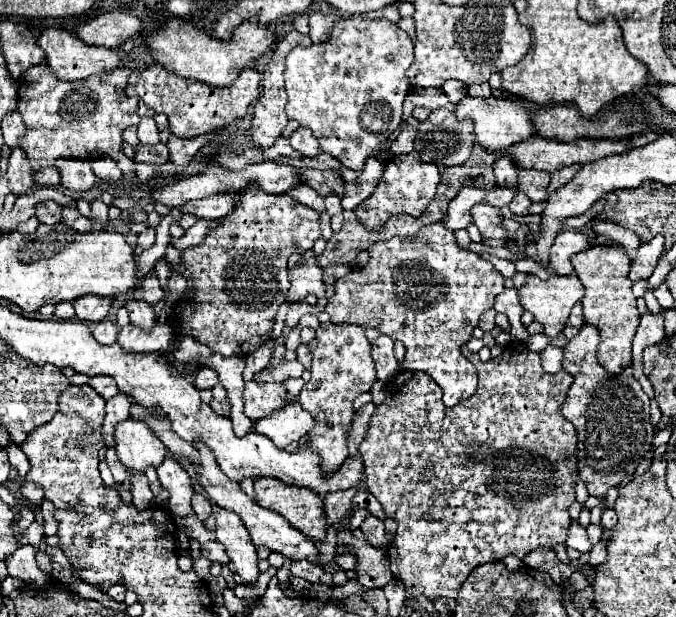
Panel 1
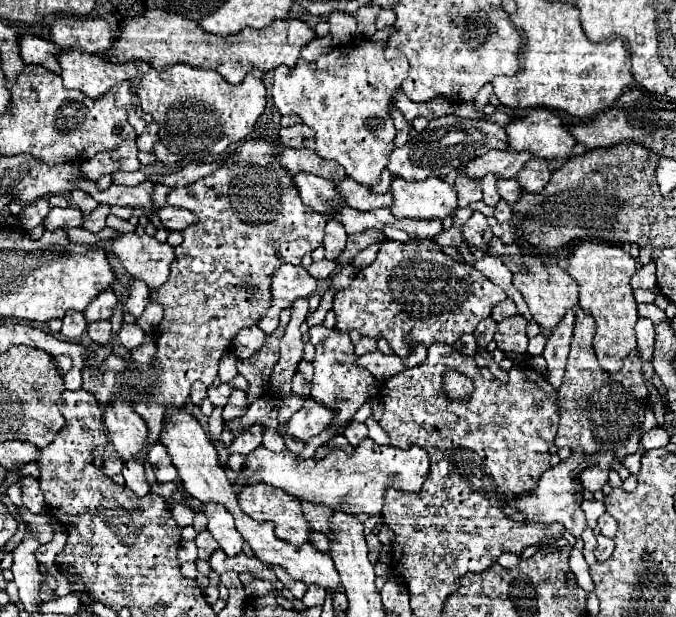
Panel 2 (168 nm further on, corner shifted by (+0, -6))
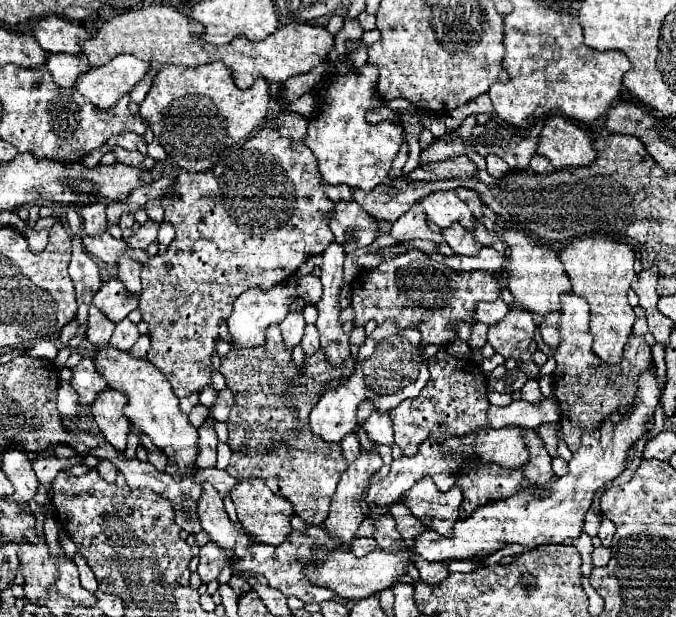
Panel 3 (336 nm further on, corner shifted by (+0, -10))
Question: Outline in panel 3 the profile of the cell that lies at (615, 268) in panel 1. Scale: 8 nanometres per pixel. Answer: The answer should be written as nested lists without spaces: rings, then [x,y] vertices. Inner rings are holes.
[[[603,236],[574,238],[559,254],[559,260],[565,264],[573,292],[583,296],[591,306],[591,336],[593,352],[607,364],[617,364],[623,358],[623,346],[633,330],[635,312],[627,302],[627,292],[635,280],[635,252],[625,242],[605,240]]]

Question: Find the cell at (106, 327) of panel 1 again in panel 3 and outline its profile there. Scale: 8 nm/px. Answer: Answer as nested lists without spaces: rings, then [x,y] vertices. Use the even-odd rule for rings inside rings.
[[[89,306],[89,320],[87,320],[87,338],[95,344],[95,346],[103,346],[111,340],[115,324],[109,322],[109,318],[101,316],[101,312],[97,312],[95,306]]]

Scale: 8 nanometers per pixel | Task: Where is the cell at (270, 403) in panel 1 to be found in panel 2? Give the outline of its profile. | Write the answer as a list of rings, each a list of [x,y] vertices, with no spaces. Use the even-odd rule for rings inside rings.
[[[233,390],[231,396],[229,396],[229,402],[225,404],[225,410],[223,410],[223,418],[225,420],[235,420],[235,418],[241,418],[245,412],[247,412],[247,394],[241,392],[241,390]]]

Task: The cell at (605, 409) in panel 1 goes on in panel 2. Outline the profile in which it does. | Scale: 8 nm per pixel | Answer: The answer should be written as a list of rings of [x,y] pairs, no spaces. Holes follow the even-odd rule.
[[[577,308],[575,332],[571,340],[571,352],[565,366],[563,384],[559,388],[559,430],[555,438],[557,448],[568,447],[572,450],[581,446],[585,454],[597,454],[597,466],[589,466],[585,474],[581,474],[581,484],[589,492],[597,492],[607,484],[609,472],[613,470],[613,462],[617,458],[635,454],[641,442],[641,426],[645,418],[645,402],[647,402],[647,388],[641,378],[639,366],[639,352],[633,350],[621,368],[619,374],[609,374],[601,370],[593,352],[593,334],[595,322],[593,318]]]

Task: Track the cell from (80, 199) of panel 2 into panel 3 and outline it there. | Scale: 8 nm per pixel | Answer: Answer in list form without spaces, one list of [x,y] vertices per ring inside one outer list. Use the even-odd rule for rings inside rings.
[[[97,202],[91,206],[81,208],[83,218],[83,230],[87,236],[97,236],[107,230],[107,218],[105,218],[105,204]]]

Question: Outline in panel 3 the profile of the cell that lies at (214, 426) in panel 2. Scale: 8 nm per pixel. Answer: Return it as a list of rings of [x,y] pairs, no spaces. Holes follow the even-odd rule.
[[[209,416],[205,424],[199,428],[199,456],[197,456],[197,468],[211,468],[217,462],[217,434],[213,430],[213,418]]]

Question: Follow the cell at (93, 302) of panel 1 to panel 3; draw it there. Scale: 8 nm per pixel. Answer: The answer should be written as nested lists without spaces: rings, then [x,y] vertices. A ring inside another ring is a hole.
[[[111,278],[103,282],[99,292],[93,298],[93,306],[97,306],[111,322],[123,320],[129,312],[133,312],[139,304],[139,298],[125,290],[119,278]]]

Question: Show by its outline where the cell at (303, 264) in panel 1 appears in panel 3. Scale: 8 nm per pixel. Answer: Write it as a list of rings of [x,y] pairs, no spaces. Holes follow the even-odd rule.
[[[293,282],[289,284],[277,284],[273,290],[247,290],[241,294],[235,304],[233,304],[233,314],[227,318],[227,328],[229,328],[229,338],[233,348],[257,348],[265,344],[265,332],[271,324],[283,322],[283,318],[289,314],[289,304],[291,300],[297,298],[297,286]]]

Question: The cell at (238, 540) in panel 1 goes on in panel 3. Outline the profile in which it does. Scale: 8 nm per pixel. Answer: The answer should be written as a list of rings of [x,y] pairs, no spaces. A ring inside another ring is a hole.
[[[203,482],[203,492],[197,504],[197,516],[199,516],[203,530],[211,536],[211,540],[217,546],[221,546],[223,550],[235,548],[237,528],[229,520],[223,508],[223,498],[217,494],[217,490],[209,482]]]

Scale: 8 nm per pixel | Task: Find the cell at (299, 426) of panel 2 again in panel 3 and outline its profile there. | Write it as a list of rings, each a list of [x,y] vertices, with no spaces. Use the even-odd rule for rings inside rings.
[[[383,322],[359,346],[353,376],[345,380],[345,384],[341,384],[339,388],[323,394],[321,400],[313,406],[309,416],[311,432],[327,442],[341,442],[343,436],[357,430],[359,426],[357,408],[363,400],[371,400],[375,410],[385,414],[395,406],[399,406],[401,400],[417,398],[417,394],[425,388],[427,380],[429,380],[429,372],[423,360],[421,332],[417,328],[397,330],[393,322]],[[411,346],[415,346],[415,350],[405,350]]]

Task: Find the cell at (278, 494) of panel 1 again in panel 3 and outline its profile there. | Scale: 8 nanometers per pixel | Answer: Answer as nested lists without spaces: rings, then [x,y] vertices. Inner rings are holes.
[[[241,480],[235,484],[229,496],[235,504],[241,526],[255,542],[269,544],[269,546],[279,546],[281,542],[285,542],[285,538],[291,532],[289,518],[293,516],[293,506],[283,496],[273,494],[263,480]]]

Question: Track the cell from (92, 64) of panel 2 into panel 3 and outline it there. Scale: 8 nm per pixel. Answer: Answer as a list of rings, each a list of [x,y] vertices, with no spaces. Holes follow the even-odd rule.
[[[119,54],[111,62],[99,68],[91,68],[79,78],[77,90],[95,106],[107,110],[115,106],[121,96],[129,94],[149,72],[149,64],[131,56]]]

